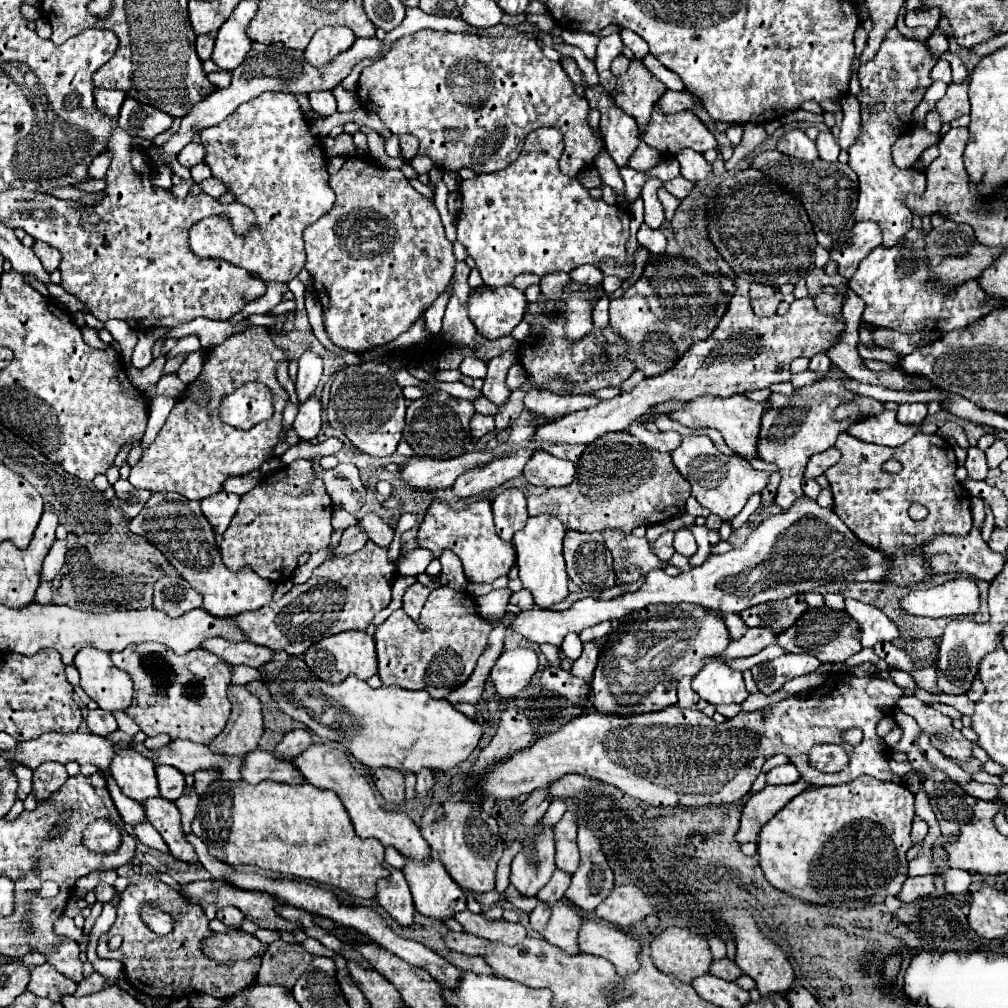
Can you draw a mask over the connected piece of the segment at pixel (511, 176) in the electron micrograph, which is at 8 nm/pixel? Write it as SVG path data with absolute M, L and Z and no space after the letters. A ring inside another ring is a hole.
M546 127L528 135L520 159L504 171L482 173L476 179L466 179L460 183L462 209L456 223L458 241L476 261L484 285L510 285L520 273L534 273L538 277L554 271L570 273L584 263L598 267L604 275L618 275L620 281L630 281L634 277L634 269L628 273L628 265L634 267L634 255L628 255L626 251L630 239L630 213L624 207L606 205L602 199L592 199L588 189L576 177L564 175L558 169L562 151L564 143L560 131Z

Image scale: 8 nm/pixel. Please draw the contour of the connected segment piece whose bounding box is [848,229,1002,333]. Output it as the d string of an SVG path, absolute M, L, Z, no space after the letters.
M910 229L908 235L896 247L876 247L866 259L862 259L858 271L848 281L850 289L854 289L866 303L864 323L874 327L886 327L900 333L914 333L920 329L938 329L938 331L954 331L964 329L976 319L988 315L992 309L1002 307L1002 301L990 299L982 301L984 293L978 281L968 281L964 287L954 287L952 291L944 291L936 287L936 283L926 279L926 255L924 255L924 231Z

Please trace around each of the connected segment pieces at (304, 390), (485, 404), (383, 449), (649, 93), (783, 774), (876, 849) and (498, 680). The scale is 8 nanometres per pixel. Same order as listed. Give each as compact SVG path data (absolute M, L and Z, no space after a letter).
M304 351L298 361L298 377L296 377L296 395L298 403L304 403L312 397L320 377L322 377L322 359L312 351Z
M482 395L482 397L478 397L478 399L474 399L474 401L472 401L472 405L474 405L474 409L476 409L478 413L496 415L496 405L494 405L492 401L488 401L484 395Z
M370 361L354 367L342 369L330 389L330 403L328 403L328 423L342 431L350 443L366 455L372 457L386 457L392 455L402 439L404 429L404 415L406 415L406 399L402 395L402 387L394 379L394 371L398 363L390 365Z
M632 61L628 71L618 77L614 91L614 103L624 113L634 117L640 127L644 127L648 123L652 107L666 91L666 87L644 67L642 61Z
M786 763L786 765L774 767L766 775L766 785L788 785L788 783L796 783L798 779L800 779L798 769L792 763Z
M862 775L852 783L836 787L812 787L786 803L758 833L758 859L766 879L780 891L840 909L856 909L882 903L888 895L898 895L906 871L906 851L912 847L910 829L914 817L914 795L898 783L884 783Z
M512 649L504 651L496 665L492 667L490 679L502 699L514 699L538 671L538 657L532 649Z

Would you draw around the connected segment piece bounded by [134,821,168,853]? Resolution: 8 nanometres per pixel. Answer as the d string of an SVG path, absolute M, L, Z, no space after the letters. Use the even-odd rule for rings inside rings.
M148 821L136 825L136 827L134 827L134 835L136 835L144 845L148 845L148 847L152 847L152 849L158 849L158 851L162 851L162 853L168 853L166 841L162 839L162 835L160 835Z

